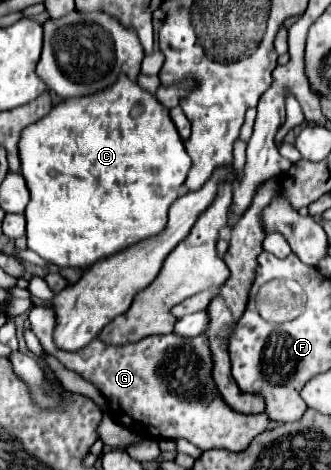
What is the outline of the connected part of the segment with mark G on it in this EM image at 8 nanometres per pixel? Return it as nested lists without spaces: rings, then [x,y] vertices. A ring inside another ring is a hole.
[[[52,304],[34,306],[28,320],[44,350],[56,356],[64,368],[94,384],[106,398],[110,416],[136,434],[168,440],[182,436],[200,450],[224,448],[238,452],[248,448],[252,438],[268,428],[266,414],[240,414],[222,400],[212,378],[214,362],[204,334],[196,338],[178,334],[148,336],[126,346],[110,346],[94,340],[76,352],[66,352],[56,348],[52,338],[56,330],[56,312]]]

